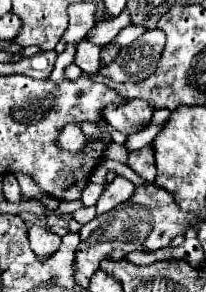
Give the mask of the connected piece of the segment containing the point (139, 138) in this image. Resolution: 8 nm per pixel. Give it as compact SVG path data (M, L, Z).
M154 124L154 126L148 126L146 130L140 130L140 132L132 134L132 136L128 136L126 148L128 148L128 150L138 150L138 148L150 144L150 142L154 140L154 136L158 134L160 128L164 128L164 124Z

